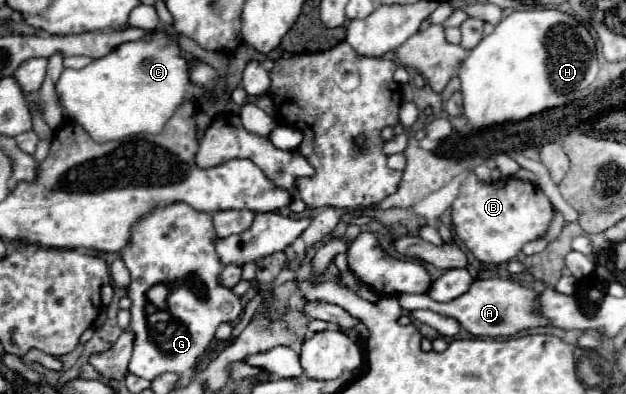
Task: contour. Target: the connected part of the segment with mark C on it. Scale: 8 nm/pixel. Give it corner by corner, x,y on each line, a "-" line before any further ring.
155,32
151,42
125,42
81,70
65,68
55,84
59,104
95,142
121,140
143,132
159,134
181,102
193,98
203,102
209,98
209,94
203,94
201,88
189,82
189,66
179,54
181,48
163,32

